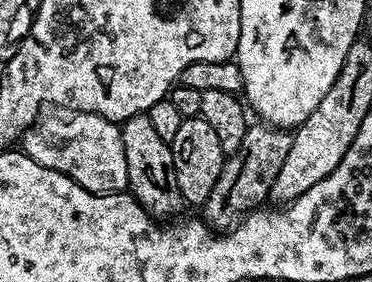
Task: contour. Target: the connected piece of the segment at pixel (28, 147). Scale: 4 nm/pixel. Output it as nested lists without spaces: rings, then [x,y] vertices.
[[[77,111],[74,117],[42,116],[23,138],[23,151],[35,163],[67,175],[92,193],[123,193],[129,188],[127,155],[123,151],[121,125],[98,113]]]

